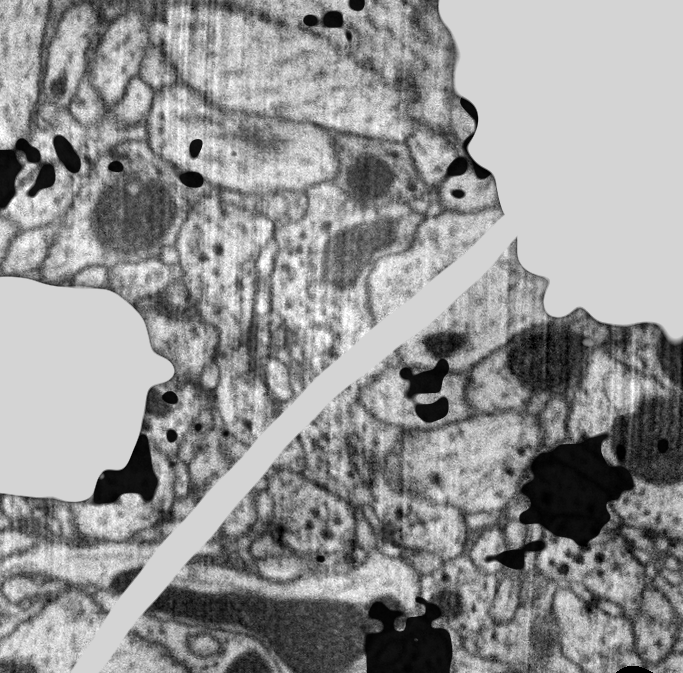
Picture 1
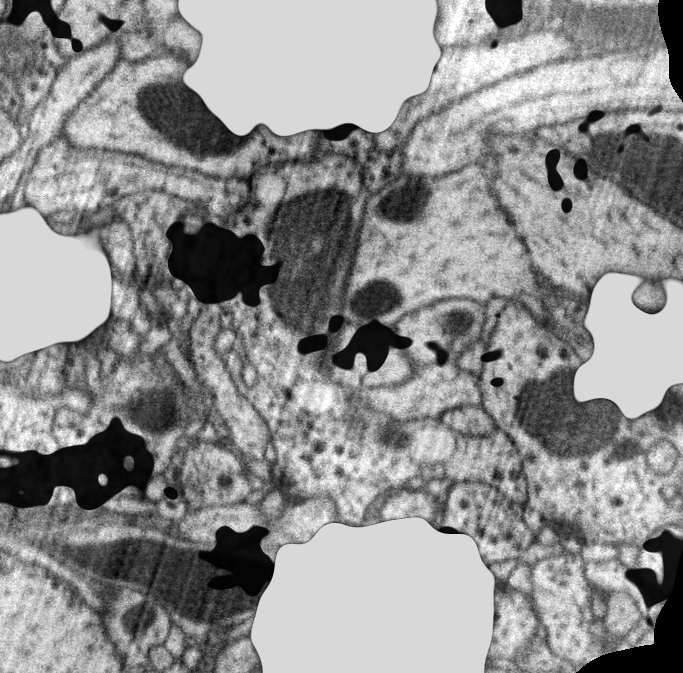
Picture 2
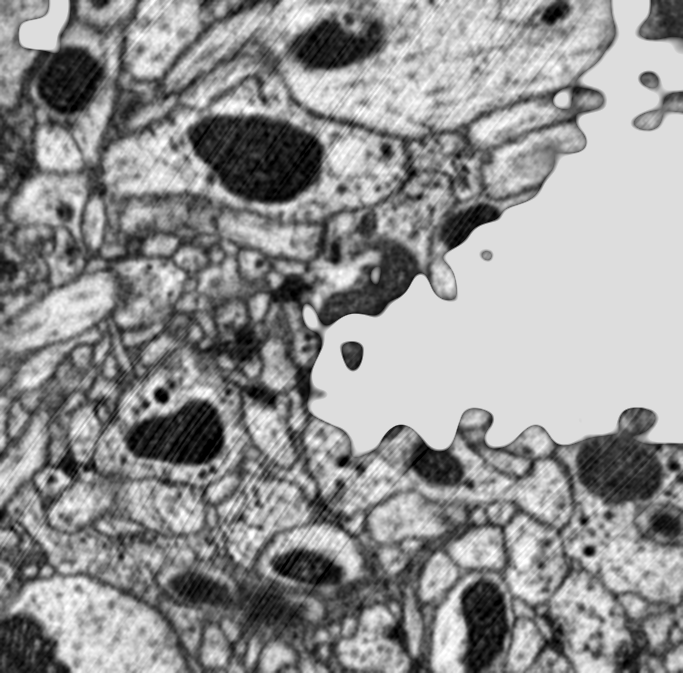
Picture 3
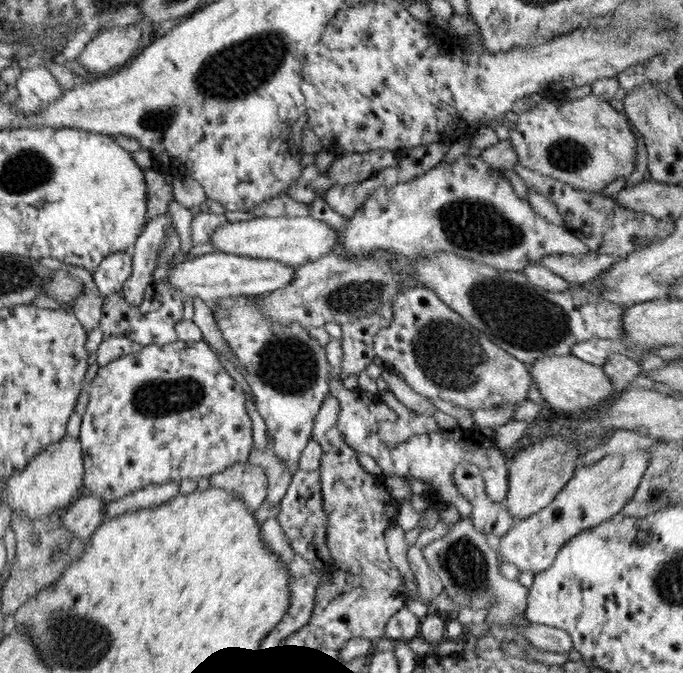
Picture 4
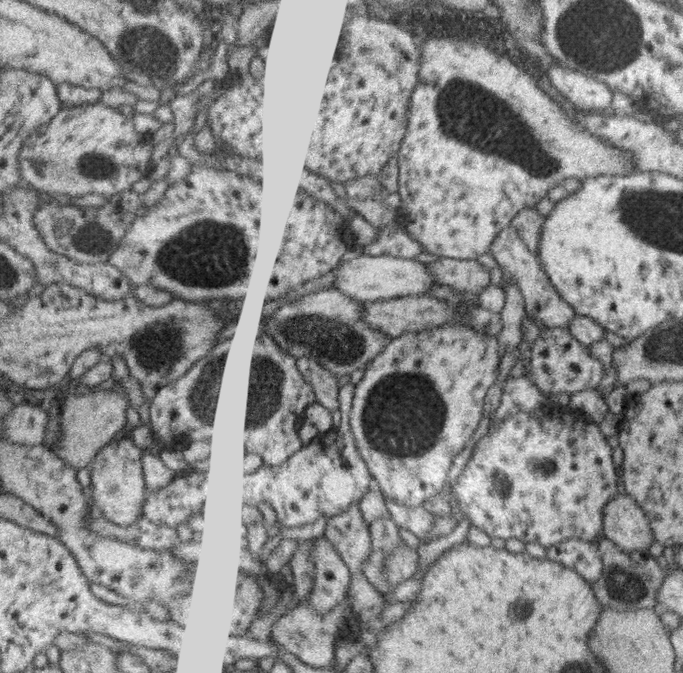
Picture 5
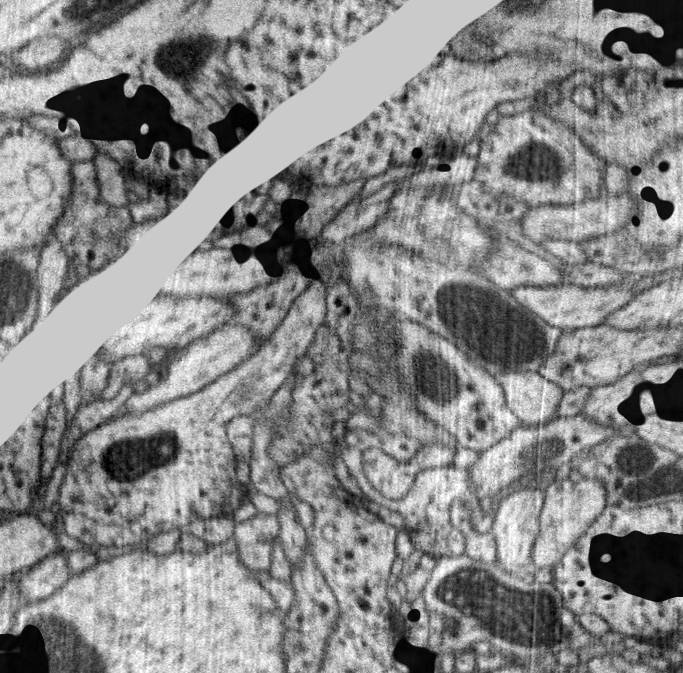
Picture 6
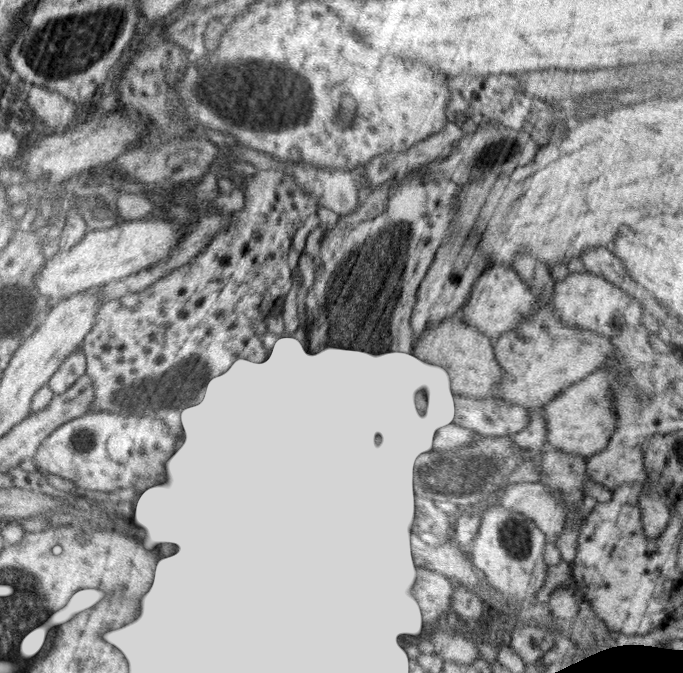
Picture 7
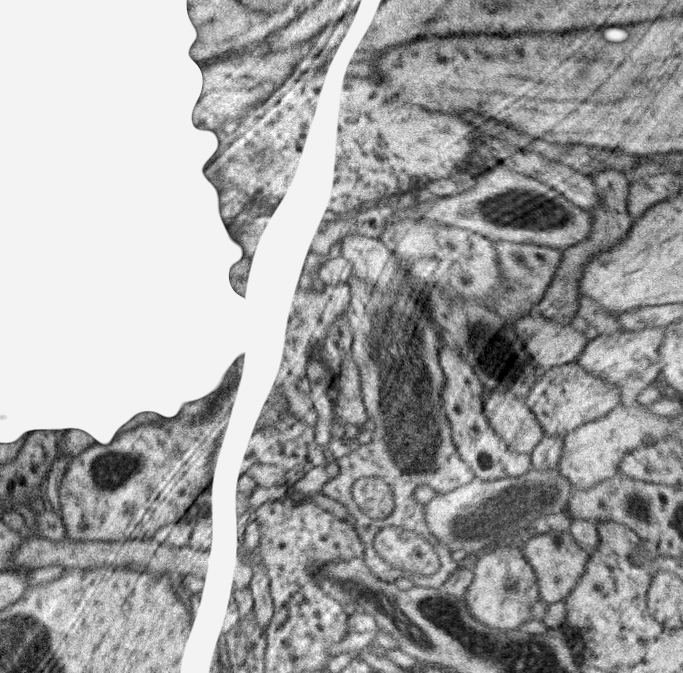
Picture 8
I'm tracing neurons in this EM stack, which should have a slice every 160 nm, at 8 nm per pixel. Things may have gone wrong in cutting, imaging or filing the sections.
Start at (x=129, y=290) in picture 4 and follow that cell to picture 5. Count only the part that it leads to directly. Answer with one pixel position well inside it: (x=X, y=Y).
(x=519, y=266)

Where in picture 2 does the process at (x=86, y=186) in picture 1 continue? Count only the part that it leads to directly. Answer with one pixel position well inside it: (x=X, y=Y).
(x=82, y=182)

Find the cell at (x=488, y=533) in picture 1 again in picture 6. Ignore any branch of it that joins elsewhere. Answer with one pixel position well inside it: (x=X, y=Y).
(x=568, y=509)

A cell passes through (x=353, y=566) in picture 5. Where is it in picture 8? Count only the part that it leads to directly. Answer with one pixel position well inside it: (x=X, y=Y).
(x=298, y=538)

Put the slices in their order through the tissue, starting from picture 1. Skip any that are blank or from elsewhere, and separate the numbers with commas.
1, 2, 3, 7, 8, 6, 4, 5

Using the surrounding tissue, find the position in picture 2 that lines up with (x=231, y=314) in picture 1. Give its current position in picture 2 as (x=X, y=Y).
(x=157, y=284)

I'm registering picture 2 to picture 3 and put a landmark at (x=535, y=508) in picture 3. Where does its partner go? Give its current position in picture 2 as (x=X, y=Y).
(x=492, y=464)

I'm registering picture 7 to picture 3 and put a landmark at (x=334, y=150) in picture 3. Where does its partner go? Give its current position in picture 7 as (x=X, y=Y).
(x=338, y=85)

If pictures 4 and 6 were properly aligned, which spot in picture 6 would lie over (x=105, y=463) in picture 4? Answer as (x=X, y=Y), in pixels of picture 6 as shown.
(x=92, y=519)

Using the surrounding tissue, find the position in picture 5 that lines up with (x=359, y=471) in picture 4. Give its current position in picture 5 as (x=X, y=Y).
(x=339, y=523)

